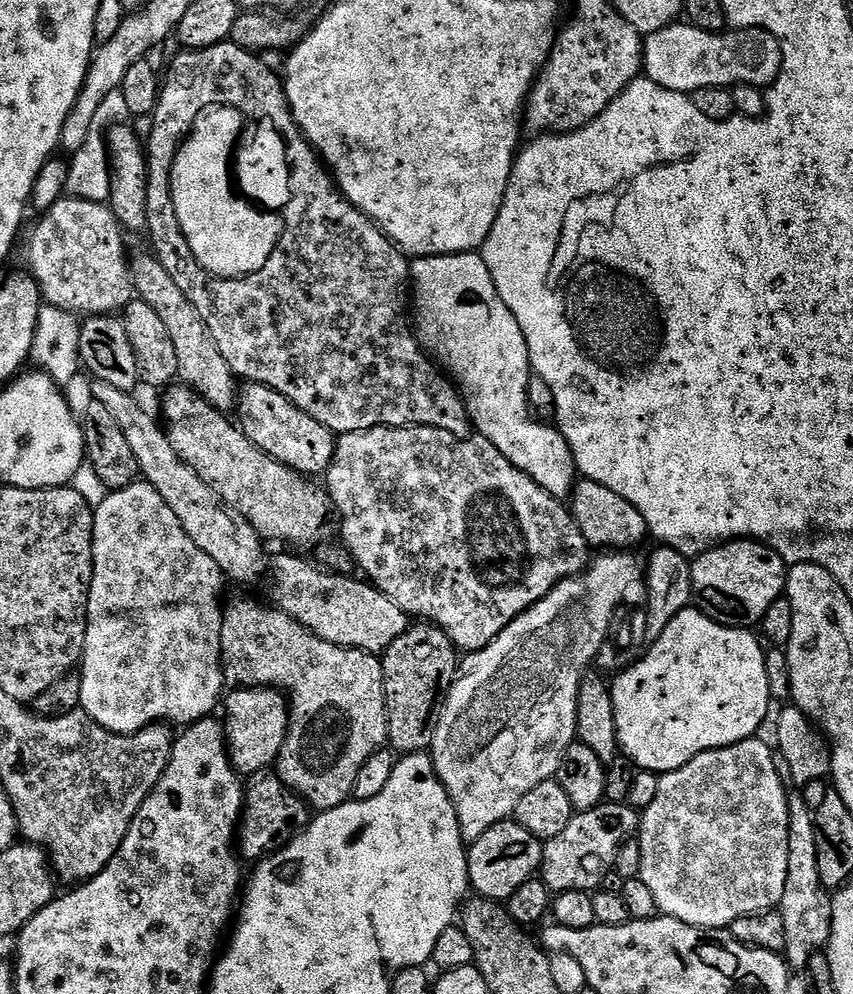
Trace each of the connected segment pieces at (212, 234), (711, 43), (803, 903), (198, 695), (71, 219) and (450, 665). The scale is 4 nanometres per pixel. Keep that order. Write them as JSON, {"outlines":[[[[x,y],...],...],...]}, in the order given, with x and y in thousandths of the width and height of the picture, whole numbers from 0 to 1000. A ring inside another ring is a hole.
{"outlines":[[[[254,107],[240,113],[230,122],[225,132],[217,137],[202,164],[199,178],[202,214],[211,228],[215,244],[225,253],[224,261],[229,265],[236,266],[243,274],[247,274],[250,279],[264,278],[264,283],[267,284],[292,278],[295,274],[301,274],[312,268],[312,262],[317,260],[319,254],[322,254],[328,244],[327,237],[309,237],[309,233],[305,233],[305,237],[300,237],[300,233],[295,233],[295,237],[291,237],[291,233],[286,233],[286,213],[281,213],[281,205],[277,205],[277,201],[272,201],[272,197],[267,197],[267,188],[274,182],[272,152],[275,151],[277,144],[281,141],[281,132],[285,131],[286,125],[288,125],[288,118],[279,110]],[[244,169],[263,170],[263,177],[266,177],[267,180],[244,181],[244,177],[249,177],[249,173],[244,173]]],[[[794,22],[763,33],[753,44],[753,72],[781,91],[810,95],[824,89],[853,89],[866,85],[904,87],[917,67],[914,41],[903,32],[885,26],[878,32],[863,32],[859,36],[843,32],[829,32],[805,22]]],[[[938,797],[924,800],[923,879],[912,916],[919,932],[917,958],[920,967],[927,975],[940,974],[957,956],[962,957],[970,951],[975,928],[975,907],[959,879],[955,824]]],[[[161,485],[147,491],[128,494],[123,503],[111,510],[106,526],[108,528],[108,566],[103,584],[103,615],[98,626],[98,655],[91,669],[91,679],[95,684],[93,715],[109,729],[113,727],[115,731],[123,732],[131,740],[158,740],[166,733],[177,732],[189,726],[219,730],[229,728],[231,724],[247,721],[259,707],[258,695],[264,695],[265,692],[263,674],[258,671],[258,638],[263,625],[258,595],[265,587],[264,578],[258,574],[256,567],[247,563],[245,557],[239,557],[237,553],[227,549],[227,545],[215,533],[213,526],[209,525],[208,518],[199,513],[190,498],[181,493],[181,489],[170,485]]],[[[72,199],[56,212],[48,216],[47,222],[38,229],[38,234],[33,237],[33,269],[35,275],[43,288],[47,290],[48,299],[53,303],[61,305],[62,311],[69,312],[72,315],[95,316],[100,319],[104,318],[125,318],[128,316],[140,315],[150,309],[157,301],[157,291],[155,289],[155,272],[152,269],[152,258],[145,255],[147,234],[143,232],[142,225],[136,221],[125,204],[113,204],[110,202],[90,201],[86,199]]],[[[492,626],[492,634],[481,630],[481,638],[472,637],[462,642],[461,648],[448,657],[445,670],[450,679],[450,715],[455,721],[454,752],[461,753],[464,759],[497,757],[503,752],[504,725],[512,715],[518,693],[536,675],[535,659],[537,656],[529,642],[505,626]]]]}

